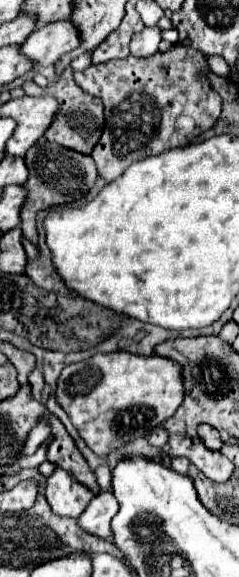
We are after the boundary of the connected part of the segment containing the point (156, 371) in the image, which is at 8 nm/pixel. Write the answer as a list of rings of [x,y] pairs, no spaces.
[[[114,351],[68,365],[58,379],[56,397],[88,447],[96,455],[104,455],[164,423],[174,415],[184,393],[182,367],[172,359]]]

